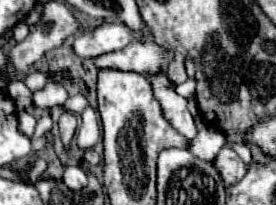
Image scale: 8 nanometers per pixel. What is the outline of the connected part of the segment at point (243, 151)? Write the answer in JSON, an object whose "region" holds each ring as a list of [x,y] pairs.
{"region":[[[227,141],[227,143],[225,143],[225,147],[229,147],[229,149],[233,149],[235,152],[237,152],[239,157],[241,157],[247,167],[249,167],[249,164],[252,160],[252,155],[250,149],[247,146]]]}

